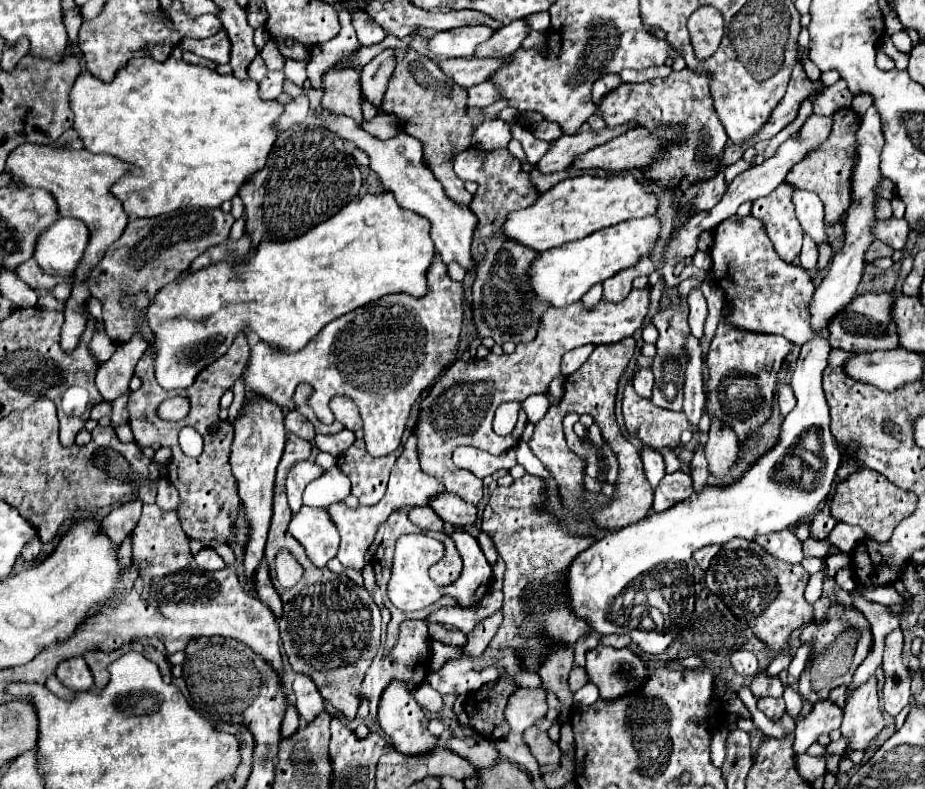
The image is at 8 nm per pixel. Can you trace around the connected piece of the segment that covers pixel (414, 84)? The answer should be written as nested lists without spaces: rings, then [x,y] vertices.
[[[409,49],[405,57],[397,61],[397,67],[383,95],[383,105],[379,109],[385,113],[393,113],[399,119],[403,131],[407,131],[423,143],[423,157],[437,181],[445,187],[445,193],[451,199],[469,205],[473,195],[465,191],[463,181],[455,177],[455,171],[451,169],[451,159],[469,147],[473,135],[465,101],[467,91],[463,87],[455,87],[455,83],[449,77],[443,77],[443,71],[435,61]]]

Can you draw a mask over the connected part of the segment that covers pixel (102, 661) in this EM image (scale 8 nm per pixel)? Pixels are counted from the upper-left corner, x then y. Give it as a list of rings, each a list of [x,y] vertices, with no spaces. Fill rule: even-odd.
[[[127,643],[127,645],[123,645],[123,647],[115,649],[115,651],[109,651],[109,653],[105,653],[101,649],[93,649],[91,653],[85,653],[83,655],[83,659],[87,661],[87,665],[89,665],[91,673],[93,673],[95,689],[101,691],[107,685],[107,677],[109,677],[107,665],[113,663],[113,661],[117,661],[121,655],[125,655],[129,651],[141,651],[141,645],[139,643]]]

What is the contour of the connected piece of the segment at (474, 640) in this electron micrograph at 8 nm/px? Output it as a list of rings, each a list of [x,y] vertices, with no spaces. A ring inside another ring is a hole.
[[[497,611],[495,615],[483,619],[481,623],[475,625],[475,629],[471,633],[467,633],[467,643],[461,645],[459,649],[463,651],[463,655],[467,657],[473,657],[473,655],[481,655],[483,649],[491,643],[493,635],[497,633],[499,625],[501,625],[501,611]]]

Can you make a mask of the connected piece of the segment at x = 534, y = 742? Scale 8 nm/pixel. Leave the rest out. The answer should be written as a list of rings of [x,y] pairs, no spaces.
[[[533,725],[523,733],[523,741],[539,765],[557,765],[561,761],[561,749],[549,739],[547,731],[541,731]]]

